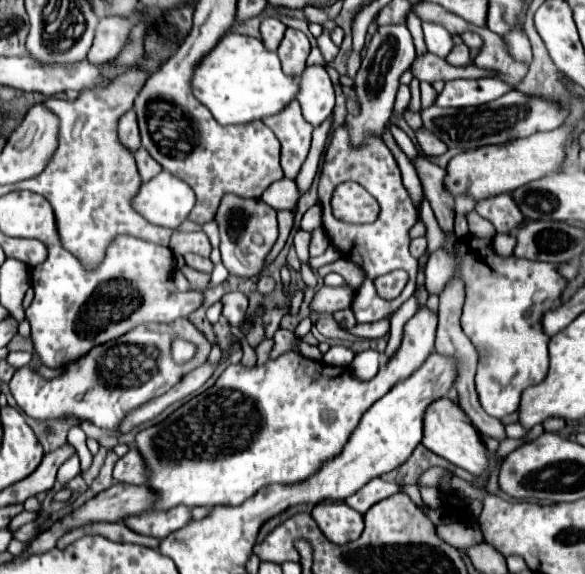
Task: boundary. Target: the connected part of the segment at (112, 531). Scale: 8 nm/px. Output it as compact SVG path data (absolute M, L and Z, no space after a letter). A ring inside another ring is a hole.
M92 523L92 525L86 525L86 527L74 529L72 533L66 533L58 541L58 549L66 549L72 541L76 541L80 537L86 537L86 535L102 535L102 537L106 537L110 541L136 543L136 545L144 545L144 547L152 547L152 549L156 549L158 543L160 543L154 537L146 537L146 535L136 533L136 531L130 531L130 527L126 527L124 523Z

